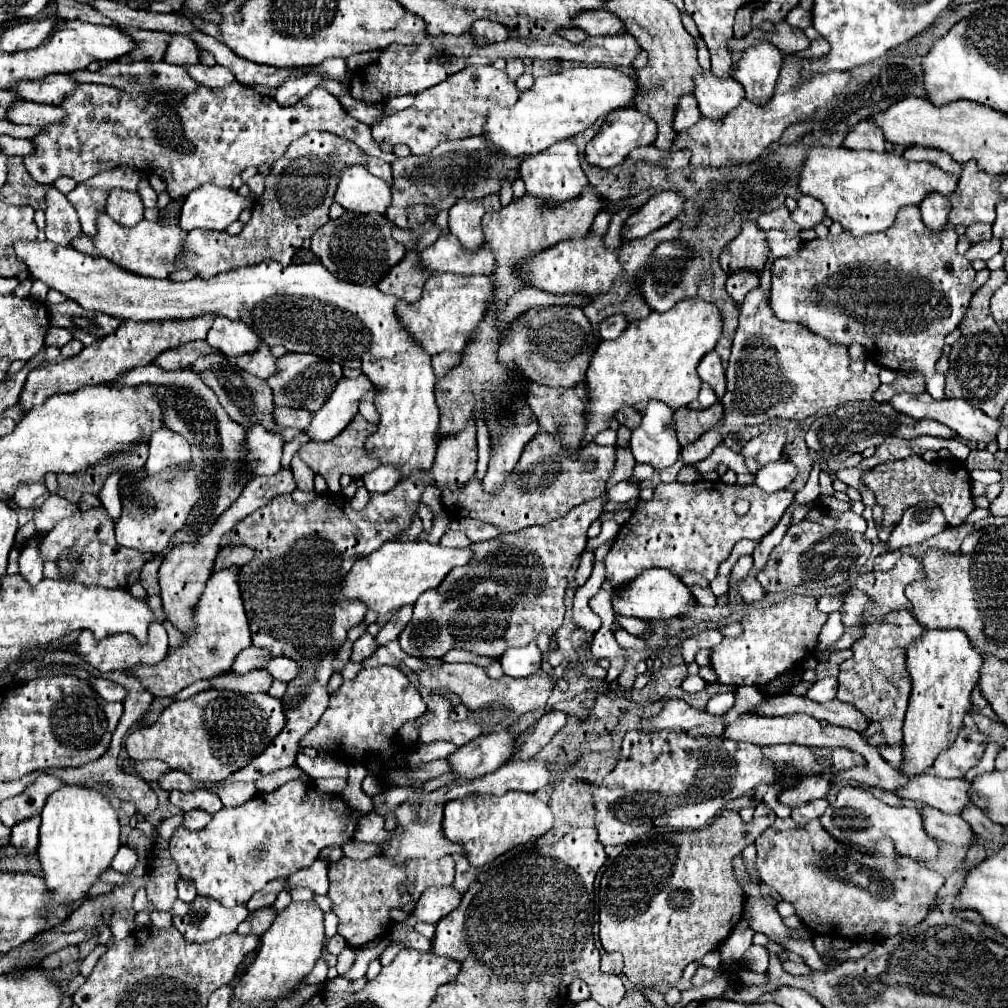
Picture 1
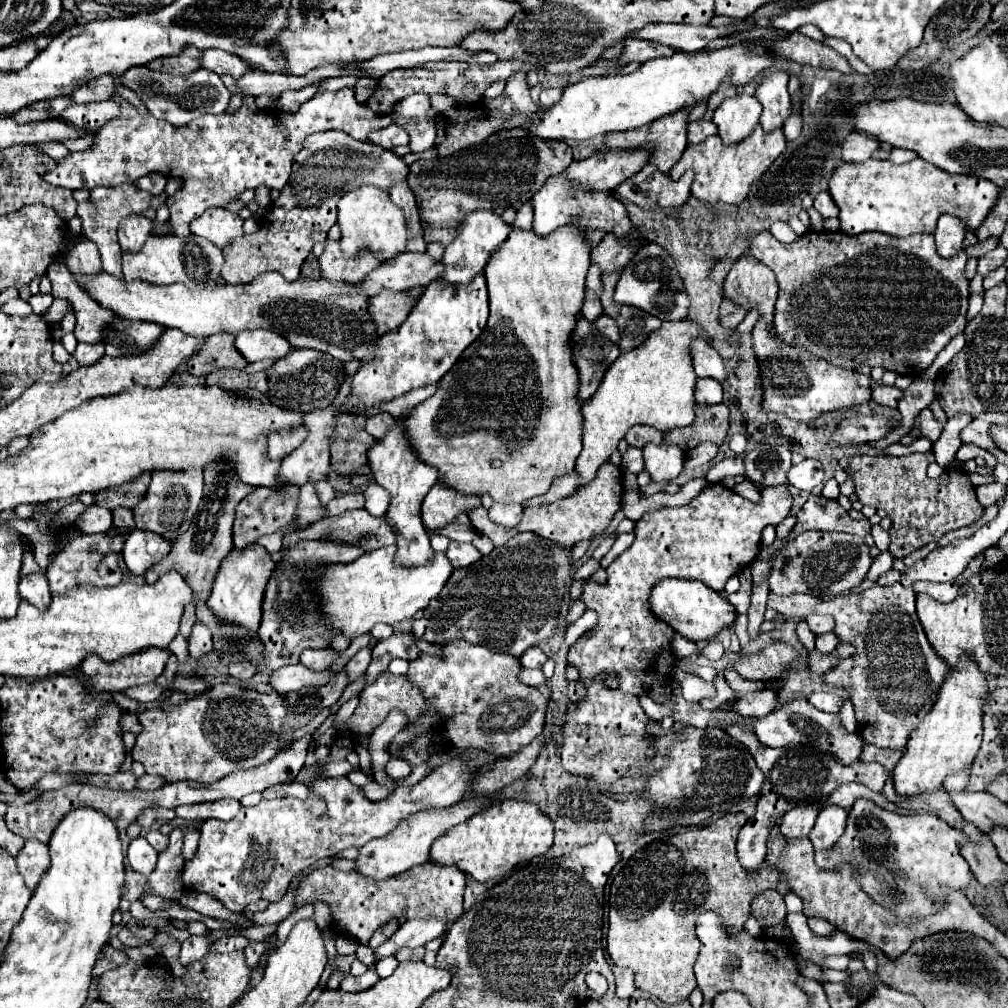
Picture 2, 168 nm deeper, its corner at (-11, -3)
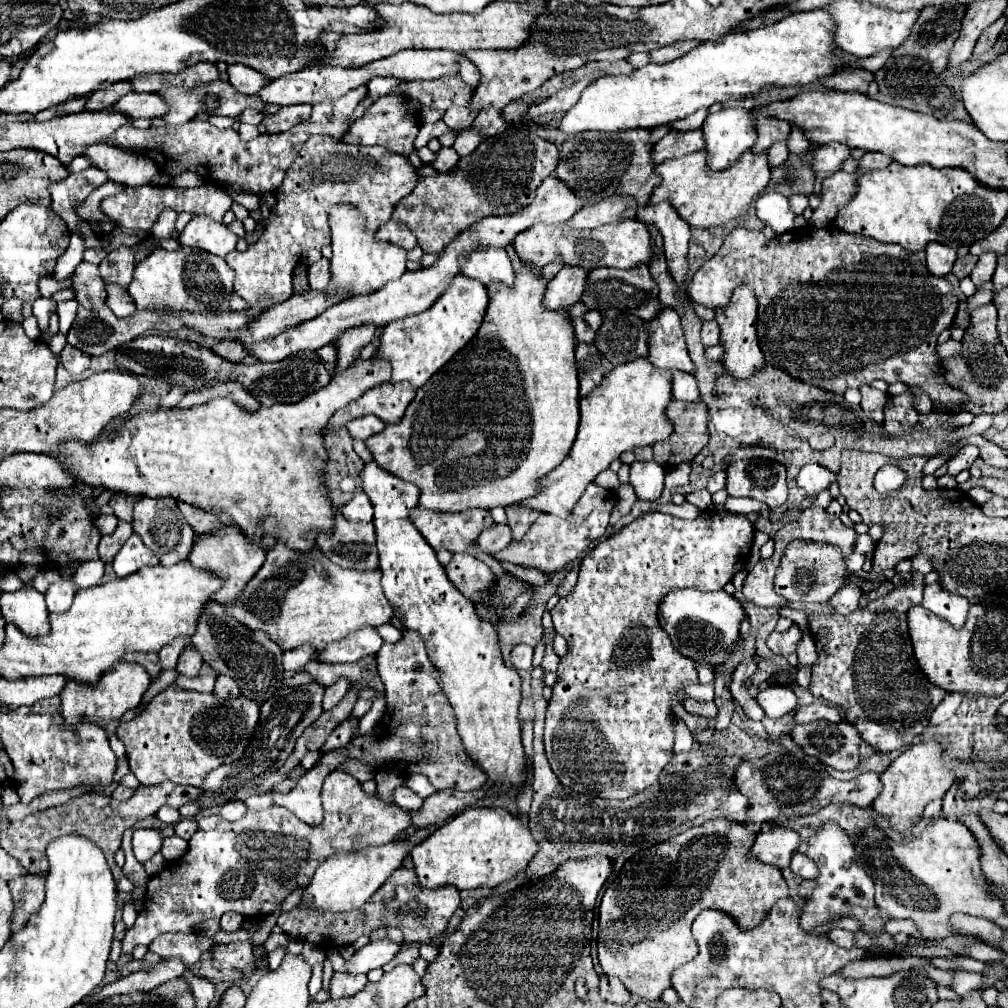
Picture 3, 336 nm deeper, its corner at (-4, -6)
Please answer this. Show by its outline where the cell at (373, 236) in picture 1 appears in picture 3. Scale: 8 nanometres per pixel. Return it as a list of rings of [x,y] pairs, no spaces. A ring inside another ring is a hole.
[[[322,258],[316,264],[312,264],[310,268],[312,268],[312,284],[310,284],[310,288],[312,290],[324,290],[328,286],[328,280],[332,280],[330,260]]]

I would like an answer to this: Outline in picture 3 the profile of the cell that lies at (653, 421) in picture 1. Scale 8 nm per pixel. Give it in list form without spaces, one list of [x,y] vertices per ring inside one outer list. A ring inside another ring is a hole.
[[[654,460],[634,462],[630,470],[630,484],[636,490],[636,496],[640,500],[658,500],[664,490],[664,474],[666,470]]]

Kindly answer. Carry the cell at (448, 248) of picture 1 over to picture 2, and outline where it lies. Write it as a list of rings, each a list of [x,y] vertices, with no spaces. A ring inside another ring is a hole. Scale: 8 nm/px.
[[[401,253],[399,257],[373,269],[355,287],[363,289],[367,297],[375,297],[381,289],[405,291],[411,287],[427,287],[443,273],[443,263],[433,261],[427,253]]]

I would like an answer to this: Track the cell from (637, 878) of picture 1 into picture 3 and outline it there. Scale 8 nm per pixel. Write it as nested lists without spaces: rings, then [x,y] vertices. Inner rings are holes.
[[[714,818],[672,836],[668,842],[634,854],[622,866],[616,880],[608,884],[600,902],[598,960],[604,974],[618,976],[628,992],[638,994],[644,1000],[660,1000],[662,992],[672,986],[670,974],[698,954],[690,924],[702,910],[722,910],[736,920],[740,930],[758,926],[764,920],[764,912],[768,912],[776,900],[788,896],[788,886],[778,868],[748,856],[752,844],[754,834],[748,826],[728,818]]]

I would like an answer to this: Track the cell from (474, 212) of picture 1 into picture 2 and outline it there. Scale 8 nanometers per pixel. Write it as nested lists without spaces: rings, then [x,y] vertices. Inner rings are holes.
[[[475,211],[471,213],[459,231],[459,237],[445,249],[443,253],[443,279],[449,283],[471,283],[475,275],[485,271],[487,261],[491,259],[491,255],[505,243],[507,235],[511,233],[511,227],[507,223],[501,221],[499,215],[495,213],[487,213],[487,211]]]

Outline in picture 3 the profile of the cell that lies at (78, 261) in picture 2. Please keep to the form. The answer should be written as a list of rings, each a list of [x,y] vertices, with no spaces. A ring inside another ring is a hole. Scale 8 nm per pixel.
[[[82,260],[82,264],[76,266],[72,274],[72,290],[76,294],[76,302],[88,310],[96,310],[104,306],[106,290],[104,280],[98,272],[96,264],[90,264]]]

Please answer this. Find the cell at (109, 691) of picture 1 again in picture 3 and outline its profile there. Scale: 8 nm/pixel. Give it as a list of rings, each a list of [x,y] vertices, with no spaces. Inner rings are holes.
[[[176,676],[174,684],[176,684],[176,688],[184,688],[184,690],[192,690],[192,692],[212,692],[214,682],[216,682],[216,676],[196,676],[196,678]]]

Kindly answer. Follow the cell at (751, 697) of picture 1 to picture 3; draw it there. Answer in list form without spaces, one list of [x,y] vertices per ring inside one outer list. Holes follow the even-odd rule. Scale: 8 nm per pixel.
[[[848,722],[796,724],[790,738],[806,750],[806,754],[820,758],[834,770],[854,770],[858,766],[860,734]]]

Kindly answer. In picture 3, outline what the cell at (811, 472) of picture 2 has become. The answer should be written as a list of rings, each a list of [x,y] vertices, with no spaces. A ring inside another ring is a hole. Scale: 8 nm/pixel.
[[[806,464],[800,468],[800,472],[796,476],[796,484],[800,488],[804,488],[808,494],[818,494],[818,492],[830,488],[832,482],[836,482],[836,474],[822,468],[820,464]]]

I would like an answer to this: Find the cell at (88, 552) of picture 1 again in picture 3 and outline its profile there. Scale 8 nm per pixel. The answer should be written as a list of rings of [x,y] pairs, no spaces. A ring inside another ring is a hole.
[[[62,572],[60,580],[54,582],[46,596],[46,606],[50,612],[66,612],[74,600],[74,594],[78,592],[76,584],[72,584],[72,572]]]

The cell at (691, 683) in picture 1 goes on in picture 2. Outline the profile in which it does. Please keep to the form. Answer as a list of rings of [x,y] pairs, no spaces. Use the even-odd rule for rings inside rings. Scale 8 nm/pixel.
[[[719,673],[719,677],[715,679],[715,683],[713,683],[713,685],[717,687],[717,695],[715,695],[715,697],[711,697],[711,699],[703,699],[703,701],[701,701],[701,707],[703,707],[703,709],[707,709],[707,711],[723,709],[723,707],[725,707],[725,705],[729,705],[729,703],[733,701],[733,697],[735,697],[735,693],[733,693],[733,689],[727,685],[727,681],[725,681],[723,673]]]

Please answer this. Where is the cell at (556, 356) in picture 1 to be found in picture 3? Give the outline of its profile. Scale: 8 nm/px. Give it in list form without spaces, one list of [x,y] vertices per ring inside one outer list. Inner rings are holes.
[[[580,342],[576,346],[576,366],[578,366],[582,398],[590,396],[612,368],[612,366],[608,366],[608,362],[600,350],[594,344],[586,344],[586,342]]]

